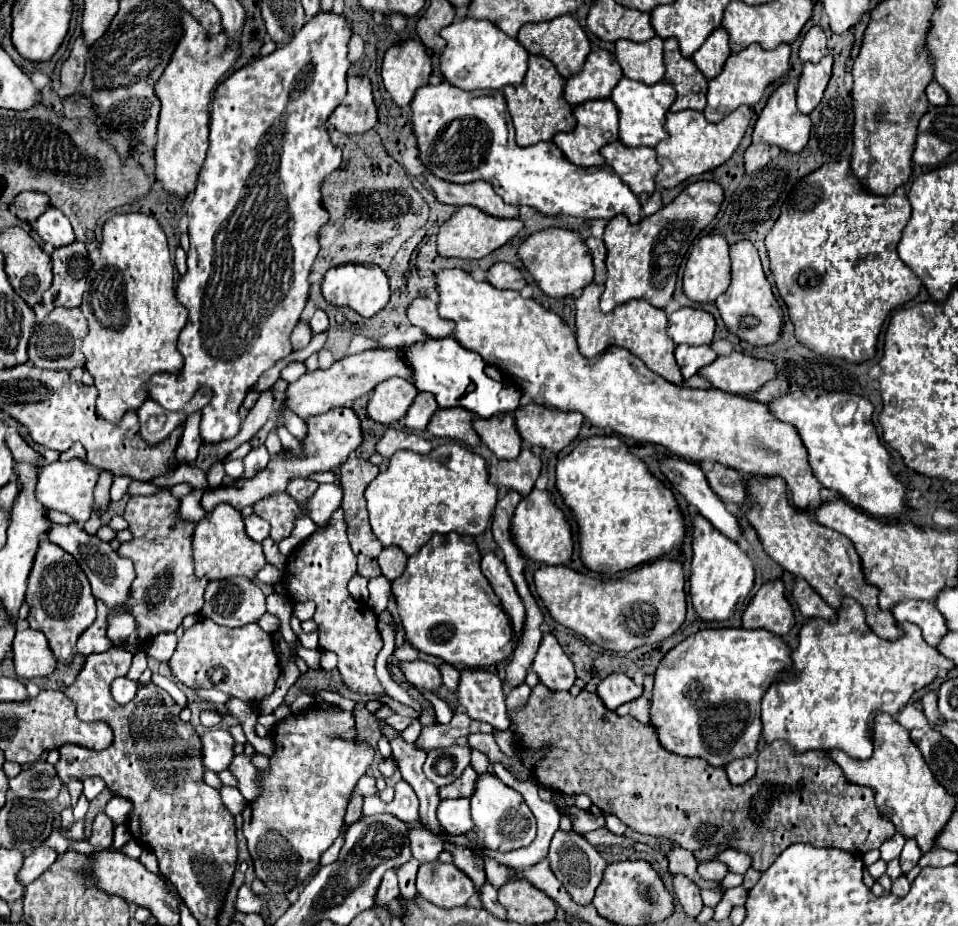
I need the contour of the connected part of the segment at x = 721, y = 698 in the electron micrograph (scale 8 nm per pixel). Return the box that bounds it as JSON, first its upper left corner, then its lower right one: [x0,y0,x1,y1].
[652,628,790,768]

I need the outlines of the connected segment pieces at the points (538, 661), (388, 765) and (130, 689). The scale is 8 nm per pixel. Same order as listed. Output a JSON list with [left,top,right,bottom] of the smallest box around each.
[[532,632,576,692],[378,754,398,778],[112,676,138,706]]

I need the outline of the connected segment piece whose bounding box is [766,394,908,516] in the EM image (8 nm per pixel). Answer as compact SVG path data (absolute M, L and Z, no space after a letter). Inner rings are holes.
M784 394L768 402L768 410L780 420L788 422L798 430L802 444L808 450L808 464L822 486L840 492L850 504L862 508L872 516L898 516L908 510L906 486L894 478L888 468L888 450L882 446L876 428L872 424L874 406L870 400L860 396L846 396L858 404L858 410L848 426L836 424L832 410L840 402L842 394L824 394L816 400L806 396Z

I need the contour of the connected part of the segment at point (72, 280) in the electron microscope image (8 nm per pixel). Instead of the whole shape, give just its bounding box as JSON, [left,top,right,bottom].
[34,242,90,322]

